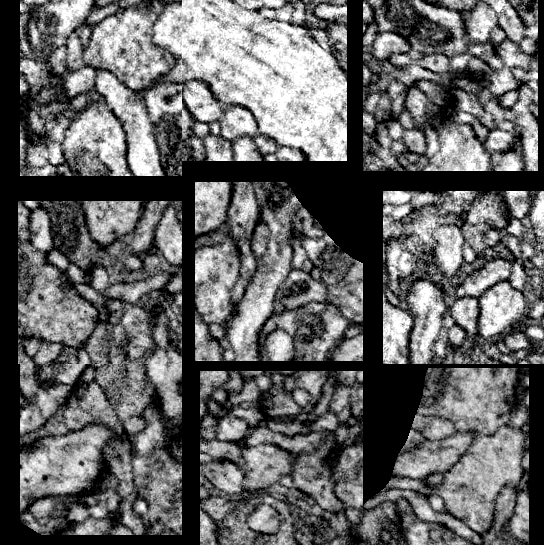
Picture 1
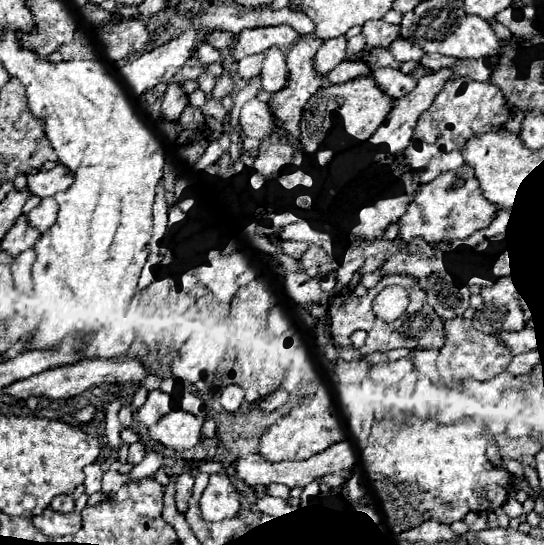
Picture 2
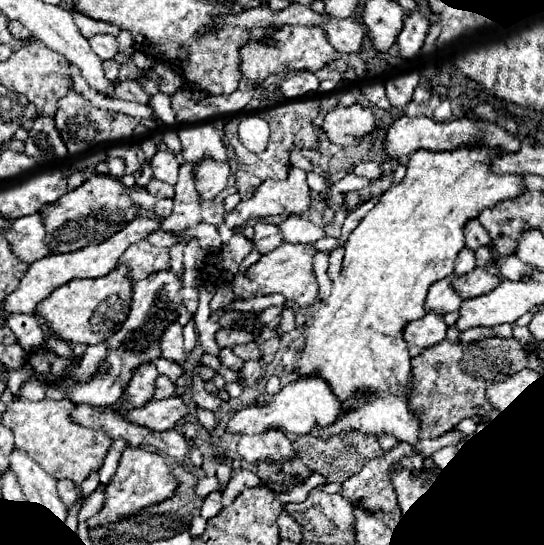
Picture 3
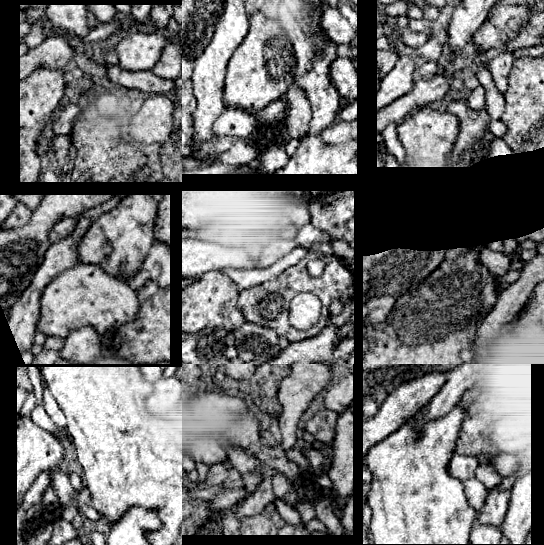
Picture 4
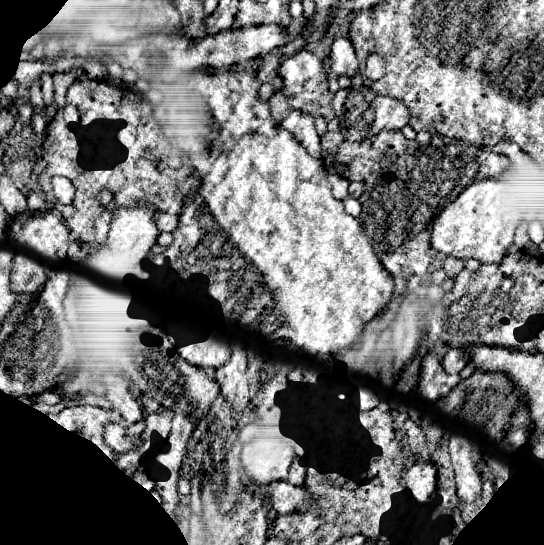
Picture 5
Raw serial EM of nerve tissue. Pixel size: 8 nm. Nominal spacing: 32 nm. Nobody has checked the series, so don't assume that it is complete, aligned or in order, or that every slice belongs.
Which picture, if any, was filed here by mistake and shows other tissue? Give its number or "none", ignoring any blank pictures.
5

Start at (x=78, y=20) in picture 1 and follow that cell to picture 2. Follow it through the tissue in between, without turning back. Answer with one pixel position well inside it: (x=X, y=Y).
(x=440, y=26)

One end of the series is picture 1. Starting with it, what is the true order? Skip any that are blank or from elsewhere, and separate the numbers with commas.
1, 3, 4, 2

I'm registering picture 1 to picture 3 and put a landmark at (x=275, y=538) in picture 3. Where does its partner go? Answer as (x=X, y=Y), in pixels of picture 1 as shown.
(x=44, y=335)

